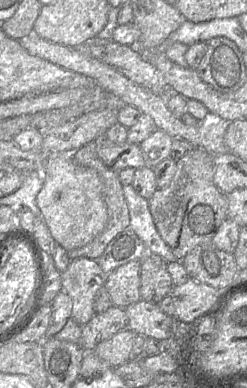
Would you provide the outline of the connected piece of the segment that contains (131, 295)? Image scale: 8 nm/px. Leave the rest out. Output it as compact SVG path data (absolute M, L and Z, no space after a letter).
M133 260L124 264L105 277L105 288L114 306L126 308L141 300L141 261Z

